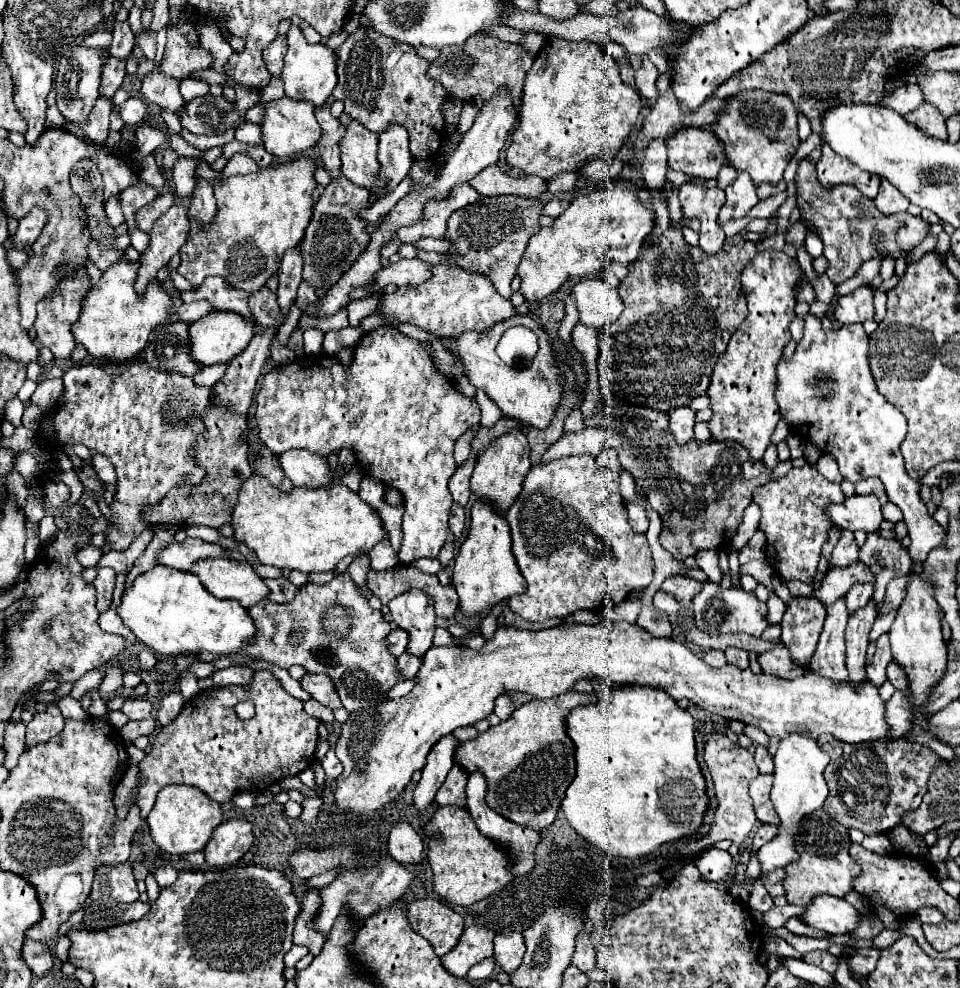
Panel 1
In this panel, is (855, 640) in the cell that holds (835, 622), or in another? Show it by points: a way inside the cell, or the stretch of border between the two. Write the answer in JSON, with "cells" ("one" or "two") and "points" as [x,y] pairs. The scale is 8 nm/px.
{"cells":"two","points":[[848,681],[849,672],[846,668],[845,663],[845,629],[847,626],[849,613]]}

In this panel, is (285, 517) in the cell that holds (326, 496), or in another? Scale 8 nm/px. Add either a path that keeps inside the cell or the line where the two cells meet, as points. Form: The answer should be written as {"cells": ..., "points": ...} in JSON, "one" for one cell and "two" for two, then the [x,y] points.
{"cells":"one","points":[[321,495]]}

